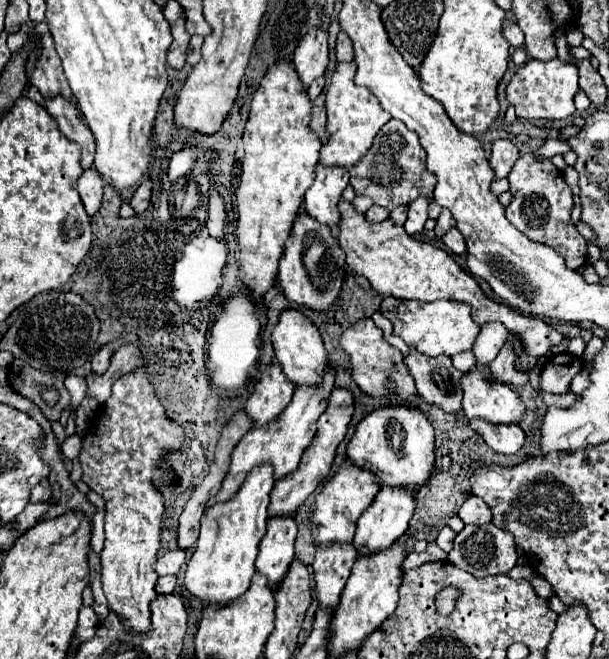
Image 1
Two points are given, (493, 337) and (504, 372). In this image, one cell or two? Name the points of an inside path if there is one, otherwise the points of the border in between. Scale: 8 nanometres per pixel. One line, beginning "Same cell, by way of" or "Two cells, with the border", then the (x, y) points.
Two cells, with the border (487, 368), (489, 364), (498, 356), (500, 349), (502, 349), (502, 347), (508, 341)

